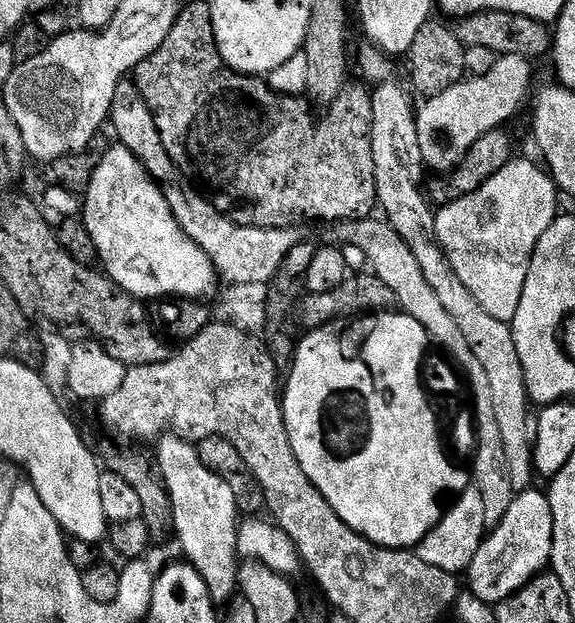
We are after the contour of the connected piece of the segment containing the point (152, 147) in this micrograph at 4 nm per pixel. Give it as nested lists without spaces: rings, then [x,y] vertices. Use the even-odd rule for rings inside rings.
[[[124,80],[117,84],[109,122],[110,125],[115,125],[115,134],[119,137],[116,139],[142,160],[151,177],[162,186],[173,216],[181,224],[183,231],[210,256],[218,275],[222,279],[224,277],[226,283],[270,283],[277,268],[281,268],[281,260],[285,260],[285,256],[289,254],[289,248],[304,241],[305,234],[299,228],[276,228],[258,224],[242,226],[241,223],[226,218],[205,195],[198,194],[187,183],[188,175],[179,169],[165,150],[155,116],[134,81]]]

